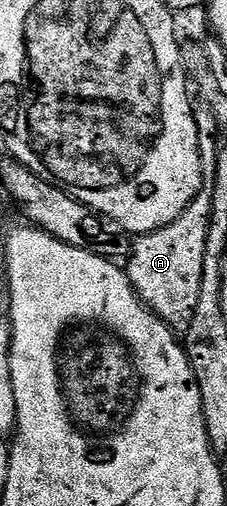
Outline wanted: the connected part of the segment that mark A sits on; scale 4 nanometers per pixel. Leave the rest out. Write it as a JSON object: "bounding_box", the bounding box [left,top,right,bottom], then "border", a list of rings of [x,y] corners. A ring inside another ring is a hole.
{"bounding_box":[125,192,211,334],"border":[[[198,192],[193,202],[164,228],[134,237],[125,271],[140,300],[176,334],[186,334],[201,294],[201,270],[205,268],[205,237],[209,234],[211,194]]]}

